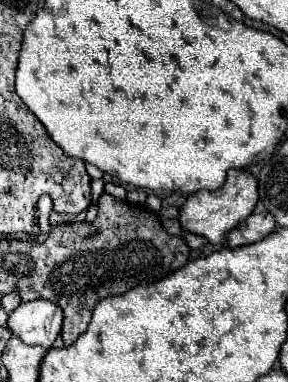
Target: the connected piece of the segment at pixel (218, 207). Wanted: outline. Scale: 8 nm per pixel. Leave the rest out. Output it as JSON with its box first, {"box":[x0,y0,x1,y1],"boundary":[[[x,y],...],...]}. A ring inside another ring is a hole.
{"box":[178,171,258,245],"boundary":[[[228,171],[228,179],[222,189],[218,191],[196,191],[192,193],[184,205],[180,207],[178,221],[184,231],[190,231],[194,235],[206,237],[210,243],[224,245],[226,233],[232,231],[240,221],[244,221],[256,207],[258,201],[258,183],[250,175],[250,171]]]}

